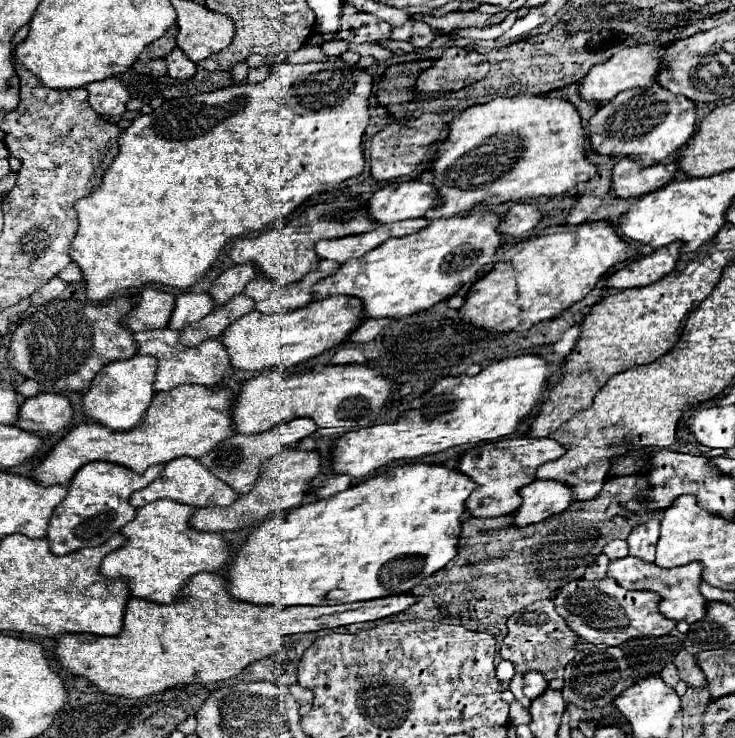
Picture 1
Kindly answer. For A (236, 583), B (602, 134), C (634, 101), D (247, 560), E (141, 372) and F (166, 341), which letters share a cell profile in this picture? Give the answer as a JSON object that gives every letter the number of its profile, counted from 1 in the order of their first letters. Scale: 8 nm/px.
{"A":1,"B":2,"C":2,"D":1,"E":3,"F":4}

